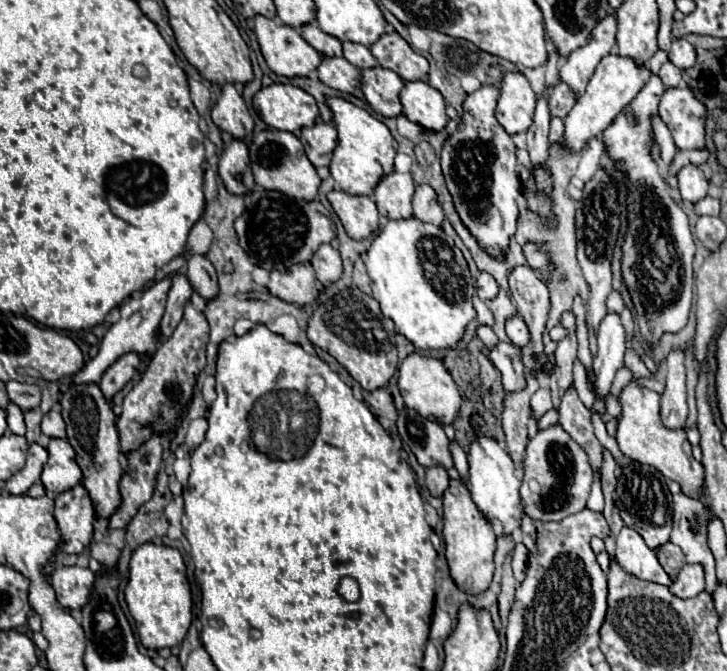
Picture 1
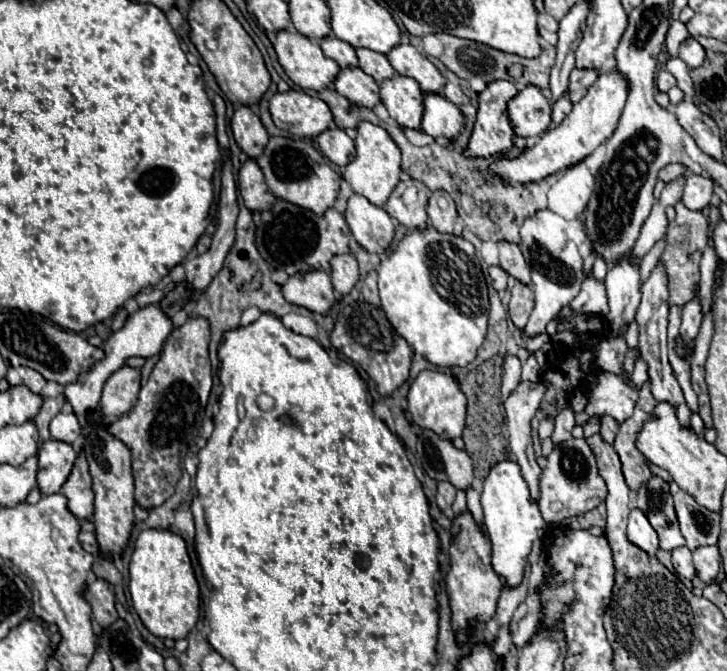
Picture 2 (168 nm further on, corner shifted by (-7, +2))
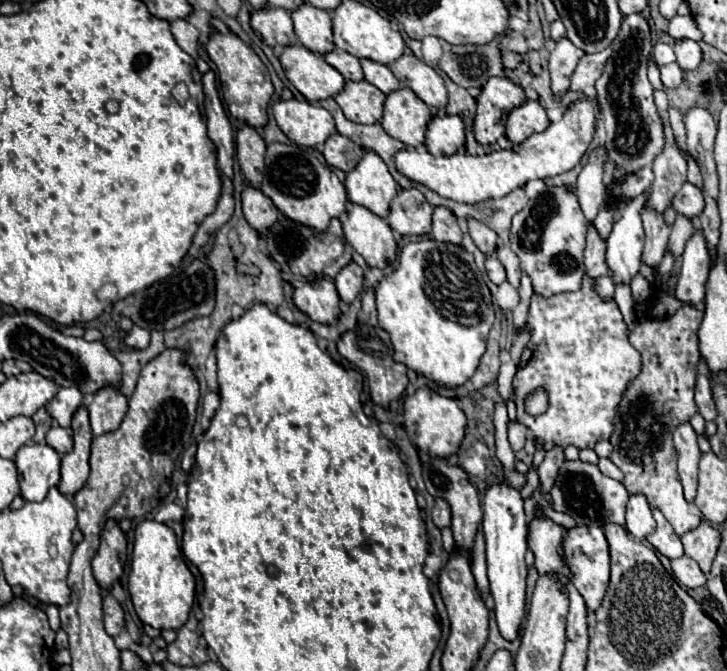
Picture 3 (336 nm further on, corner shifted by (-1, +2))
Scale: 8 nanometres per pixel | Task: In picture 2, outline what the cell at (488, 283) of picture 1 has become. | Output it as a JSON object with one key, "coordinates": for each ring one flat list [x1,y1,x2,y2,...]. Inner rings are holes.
{"coordinates":[[491,266,491,268,489,268,489,274,491,274,491,278,493,278,493,286,495,286,495,290,505,290,505,288,507,288,509,274,507,274,503,268,499,268,499,266]]}

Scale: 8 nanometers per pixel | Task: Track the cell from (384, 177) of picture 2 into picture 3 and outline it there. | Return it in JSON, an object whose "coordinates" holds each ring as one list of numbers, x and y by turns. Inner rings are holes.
{"coordinates":[[365,150,359,164,345,176,345,190,351,202,385,218,389,202,397,192,397,182,393,180,387,164,379,160,379,154]]}

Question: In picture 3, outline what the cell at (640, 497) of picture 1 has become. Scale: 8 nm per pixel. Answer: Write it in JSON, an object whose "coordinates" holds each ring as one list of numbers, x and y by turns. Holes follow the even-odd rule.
{"coordinates":[[653,508,653,518,657,520,657,530,647,538,647,542,659,550,663,556,667,558,679,558,683,556,683,546,681,546,681,538,675,534,675,530,671,528,671,524,667,522,667,518,659,512,659,508]]}

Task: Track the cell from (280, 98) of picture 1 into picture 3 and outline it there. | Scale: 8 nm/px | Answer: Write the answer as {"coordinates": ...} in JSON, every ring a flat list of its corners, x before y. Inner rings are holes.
{"coordinates":[[295,98,275,102,273,116,281,132,299,146,321,146,335,132,333,116,325,108]]}

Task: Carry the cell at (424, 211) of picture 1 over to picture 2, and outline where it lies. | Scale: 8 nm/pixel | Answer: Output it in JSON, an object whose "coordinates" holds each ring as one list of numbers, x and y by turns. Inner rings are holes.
{"coordinates":[[433,192,427,204,427,214,431,224,445,234,453,234,457,222,457,210,453,198,447,192]]}

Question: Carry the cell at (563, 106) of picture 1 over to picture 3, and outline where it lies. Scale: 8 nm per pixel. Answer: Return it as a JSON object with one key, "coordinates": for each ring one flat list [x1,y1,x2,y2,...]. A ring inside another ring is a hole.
{"coordinates":[[609,48,603,52,597,52,597,54,585,54,579,60,579,64,571,76,571,92,589,92,595,86,597,78,601,76,603,66,609,56,611,56]]}

